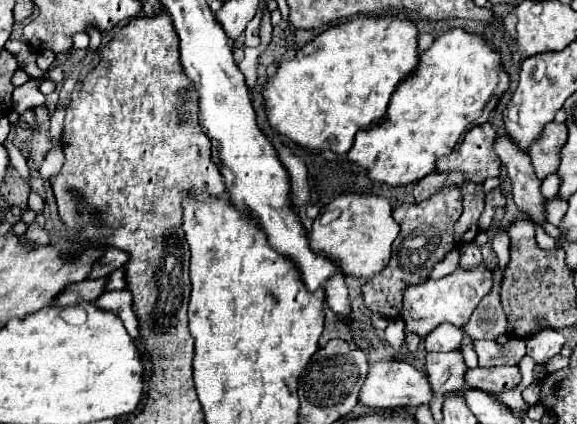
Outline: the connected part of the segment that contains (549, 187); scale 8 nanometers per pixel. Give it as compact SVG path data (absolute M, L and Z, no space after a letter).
M552 173L548 179L544 179L542 181L542 195L546 197L546 199L552 199L552 197L556 197L556 189L558 189L558 175L556 173Z

